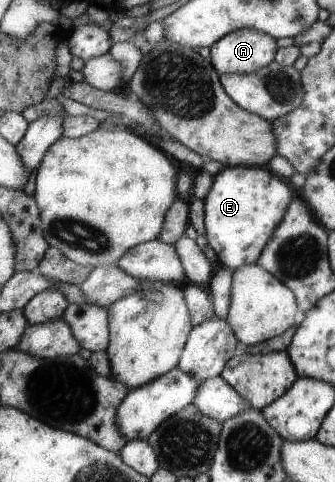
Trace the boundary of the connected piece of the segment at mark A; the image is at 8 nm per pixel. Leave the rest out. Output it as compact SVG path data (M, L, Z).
M235 29L212 46L211 59L217 72L251 74L276 61L277 39L257 29Z

